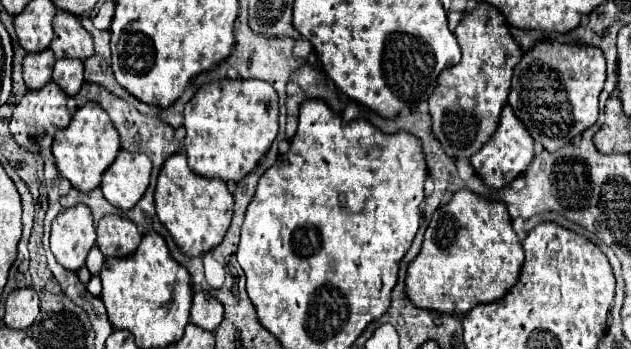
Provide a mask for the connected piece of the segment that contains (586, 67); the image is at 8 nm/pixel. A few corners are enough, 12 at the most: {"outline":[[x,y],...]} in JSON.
{"outline":[[538,42],[508,104],[556,152],[598,118],[596,46]]}

